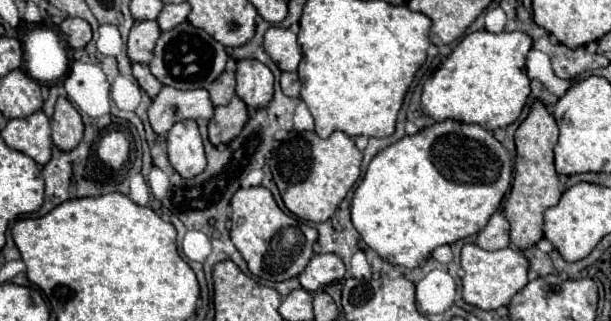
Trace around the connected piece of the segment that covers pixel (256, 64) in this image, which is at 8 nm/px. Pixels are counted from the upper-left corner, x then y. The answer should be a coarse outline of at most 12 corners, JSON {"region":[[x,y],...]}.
{"region":[[256,59],[238,61],[236,95],[248,107],[268,107],[270,69]]}

